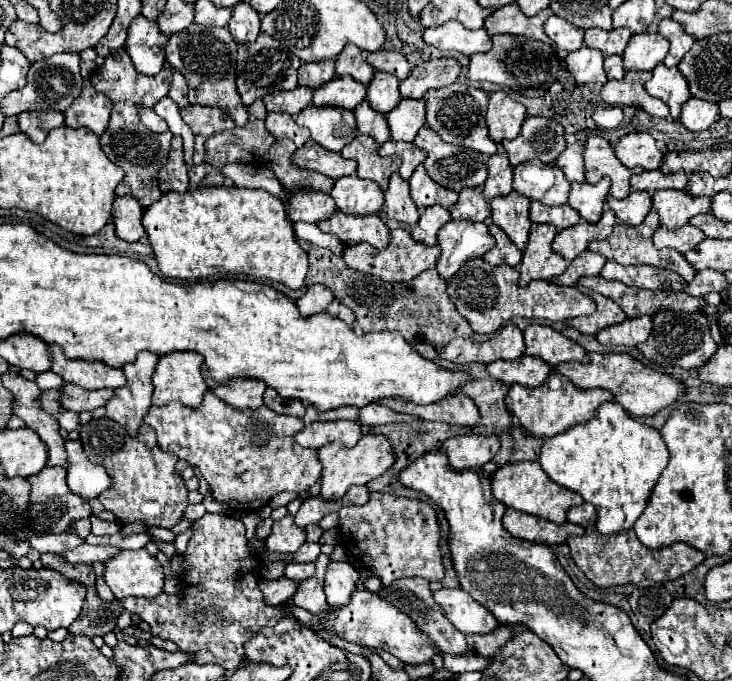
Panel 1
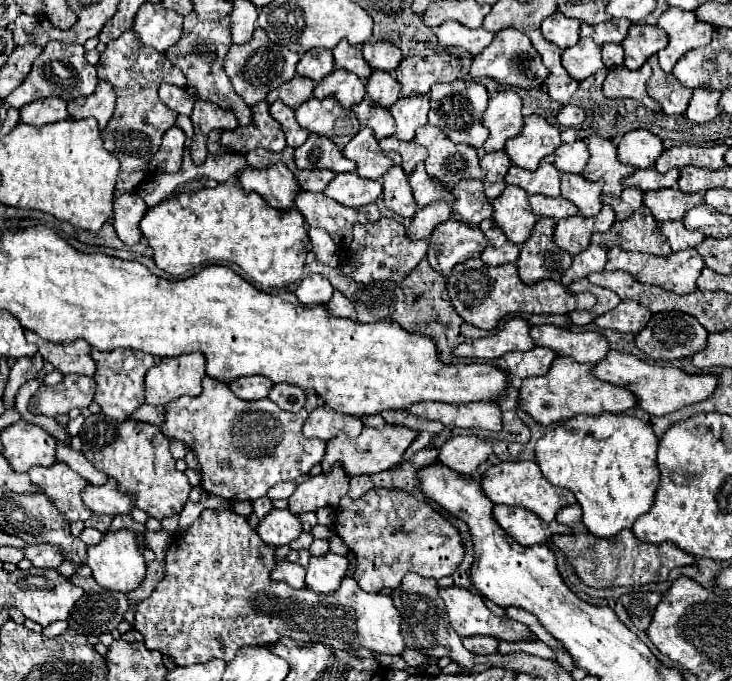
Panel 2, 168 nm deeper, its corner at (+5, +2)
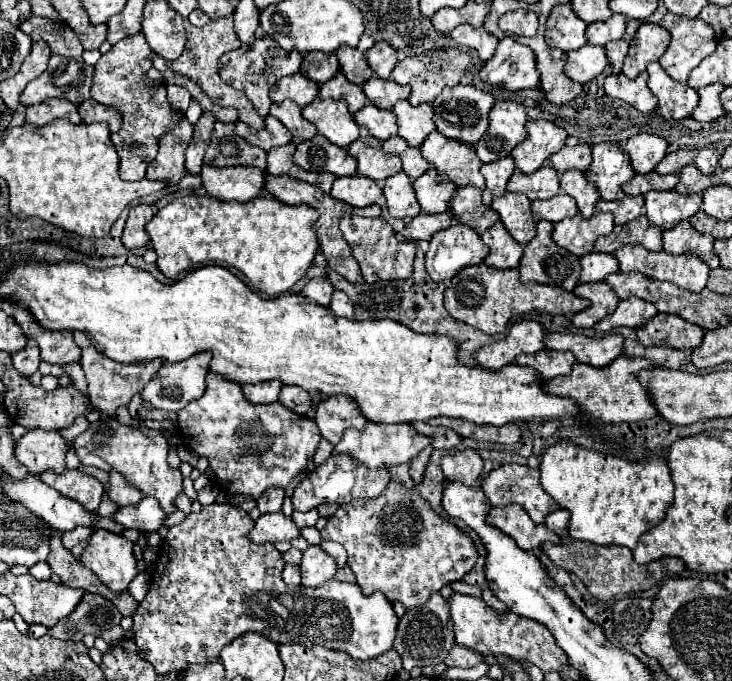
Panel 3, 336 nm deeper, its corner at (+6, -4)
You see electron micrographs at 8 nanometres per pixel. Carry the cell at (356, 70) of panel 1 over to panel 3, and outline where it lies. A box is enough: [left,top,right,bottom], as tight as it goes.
[337,45,373,85]

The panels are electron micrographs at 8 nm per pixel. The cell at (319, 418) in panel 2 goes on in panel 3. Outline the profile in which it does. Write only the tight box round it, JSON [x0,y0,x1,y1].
[315,395,367,445]

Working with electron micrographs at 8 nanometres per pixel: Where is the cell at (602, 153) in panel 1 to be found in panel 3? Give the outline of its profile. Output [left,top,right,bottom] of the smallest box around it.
[585,143,635,201]

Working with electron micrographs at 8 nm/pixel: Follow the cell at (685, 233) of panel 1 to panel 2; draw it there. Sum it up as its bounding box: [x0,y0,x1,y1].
[658,221,704,251]

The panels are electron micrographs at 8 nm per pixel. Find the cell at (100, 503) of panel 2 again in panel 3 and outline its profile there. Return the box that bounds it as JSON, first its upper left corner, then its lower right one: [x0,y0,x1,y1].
[113,497,167,533]

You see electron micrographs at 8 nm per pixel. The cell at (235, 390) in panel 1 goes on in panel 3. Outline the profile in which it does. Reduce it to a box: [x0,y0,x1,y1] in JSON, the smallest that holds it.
[243,381,281,403]

